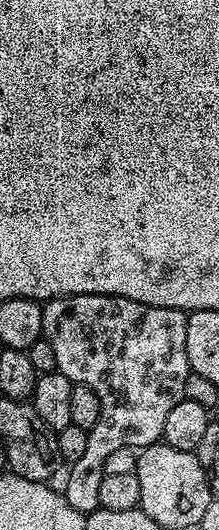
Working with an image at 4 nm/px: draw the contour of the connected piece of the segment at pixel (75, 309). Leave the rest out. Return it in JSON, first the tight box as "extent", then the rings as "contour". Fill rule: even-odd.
{"extent":[42,294,191,514],"contour":[[[80,294],[79,296],[56,296],[53,300],[45,301],[42,309],[42,317],[44,318],[42,334],[44,339],[52,346],[54,353],[56,353],[57,371],[63,372],[74,384],[92,386],[92,390],[96,390],[96,394],[100,398],[100,406],[102,407],[100,418],[96,422],[96,426],[92,426],[88,430],[88,446],[84,446],[84,454],[80,454],[80,458],[76,458],[69,465],[70,473],[66,476],[66,488],[64,487],[64,495],[68,506],[72,506],[72,510],[76,510],[77,512],[89,514],[98,508],[100,482],[106,471],[108,457],[116,450],[124,450],[125,448],[141,450],[147,448],[149,444],[159,443],[164,434],[164,421],[167,420],[168,413],[171,412],[172,406],[176,406],[176,402],[180,402],[184,398],[184,382],[188,382],[188,378],[191,374],[190,363],[188,362],[187,313],[181,312],[178,308],[157,308],[156,306],[148,306],[147,304],[132,302],[128,298],[120,298],[119,296]]]}

